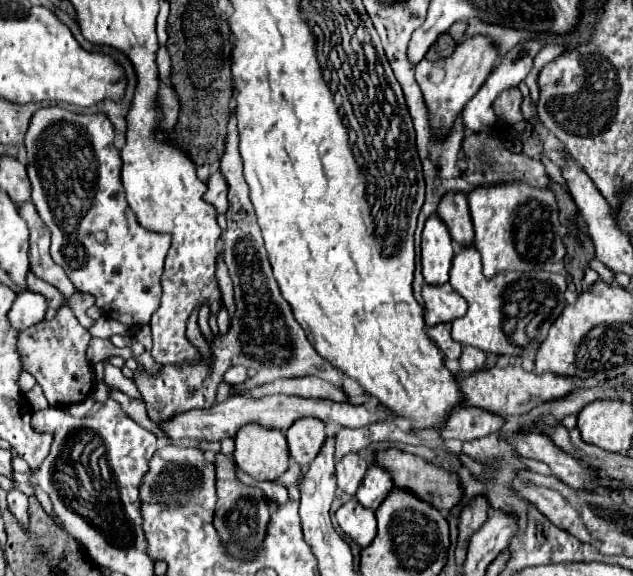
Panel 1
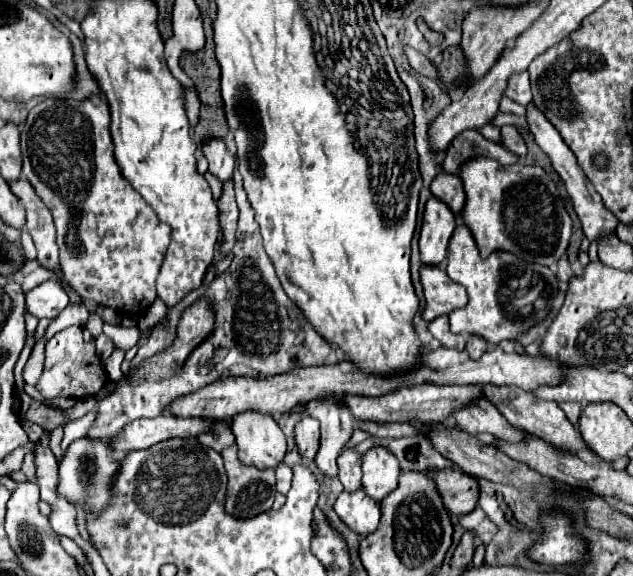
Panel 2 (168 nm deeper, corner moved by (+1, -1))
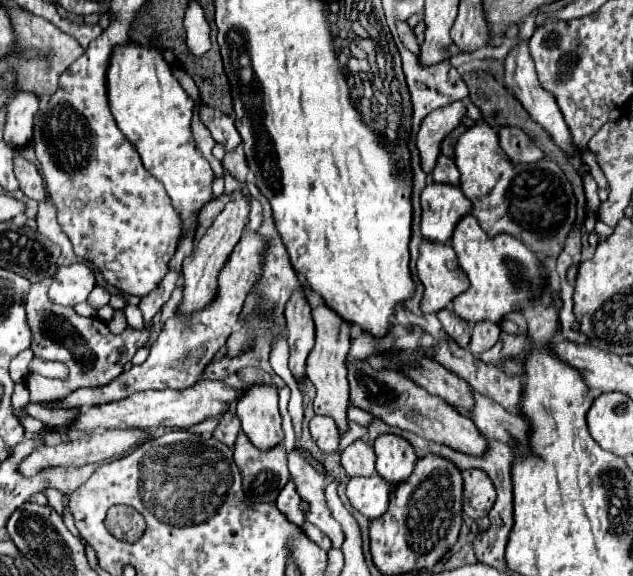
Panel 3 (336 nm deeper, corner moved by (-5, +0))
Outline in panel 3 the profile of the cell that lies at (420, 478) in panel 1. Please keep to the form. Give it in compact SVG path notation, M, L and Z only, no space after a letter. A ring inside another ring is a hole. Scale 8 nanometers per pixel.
M481 469L463 471L463 513L471 519L485 517L495 503L495 487Z

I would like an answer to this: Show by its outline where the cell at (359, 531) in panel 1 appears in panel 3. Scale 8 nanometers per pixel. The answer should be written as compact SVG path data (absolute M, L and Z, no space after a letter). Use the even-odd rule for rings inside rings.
M377 475L357 477L347 483L347 497L351 507L369 521L385 515L389 505L389 493L391 493L389 483L377 479Z

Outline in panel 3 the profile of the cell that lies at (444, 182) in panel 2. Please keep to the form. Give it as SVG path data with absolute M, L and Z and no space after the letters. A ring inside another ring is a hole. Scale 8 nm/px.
M441 155L435 165L435 171L433 171L433 181L447 183L447 185L459 185L459 171L455 167L455 161Z

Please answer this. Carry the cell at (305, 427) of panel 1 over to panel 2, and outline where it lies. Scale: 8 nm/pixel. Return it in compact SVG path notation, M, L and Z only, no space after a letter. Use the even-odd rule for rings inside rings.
M303 414L303 418L295 426L295 440L299 454L307 460L313 460L319 450L319 420Z

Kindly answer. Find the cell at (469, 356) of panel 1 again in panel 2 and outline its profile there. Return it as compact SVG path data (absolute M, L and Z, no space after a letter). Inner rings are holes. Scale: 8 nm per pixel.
M469 336L469 338L467 338L467 346L465 346L465 350L469 352L469 356L471 356L473 360L481 358L481 354L483 354L487 348L489 348L489 344L487 344L481 336Z

